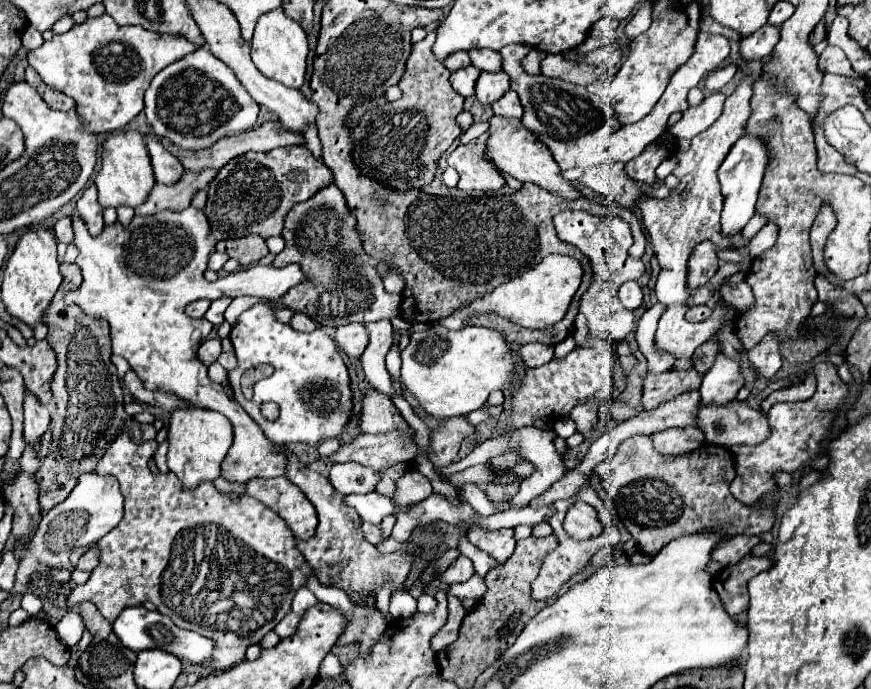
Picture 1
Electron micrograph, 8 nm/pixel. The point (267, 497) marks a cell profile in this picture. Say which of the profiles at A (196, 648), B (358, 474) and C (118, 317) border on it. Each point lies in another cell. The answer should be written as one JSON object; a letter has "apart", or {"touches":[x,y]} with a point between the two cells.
{"A":"apart","B":"apart","C":{"touches":[265,478]}}

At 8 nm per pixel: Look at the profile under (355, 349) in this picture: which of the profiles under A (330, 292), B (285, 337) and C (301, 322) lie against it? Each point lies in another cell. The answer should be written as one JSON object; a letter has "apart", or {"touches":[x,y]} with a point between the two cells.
{"A":{"touches":[351,322]},"B":{"touches":[336,344]},"C":"apart"}

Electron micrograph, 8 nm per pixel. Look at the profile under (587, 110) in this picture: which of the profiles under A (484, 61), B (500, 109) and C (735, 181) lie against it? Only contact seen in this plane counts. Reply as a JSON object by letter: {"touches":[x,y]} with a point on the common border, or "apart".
{"A":{"touches":[502,59]},"B":{"touches":[519,101]},"C":"apart"}

